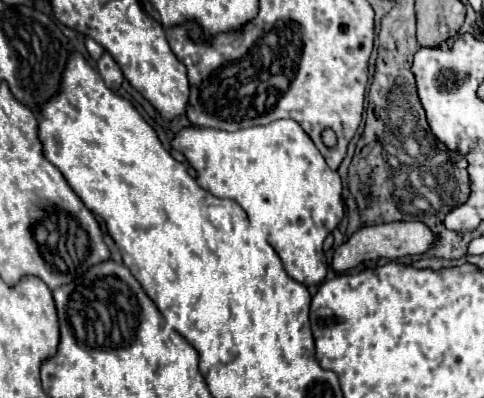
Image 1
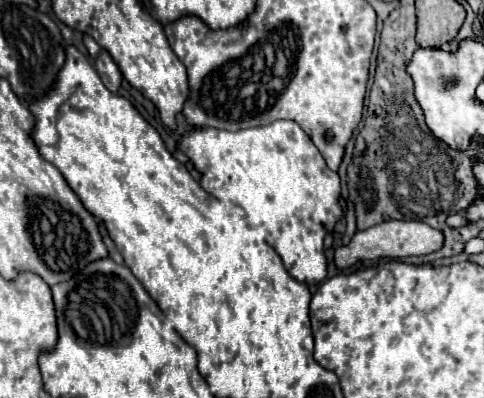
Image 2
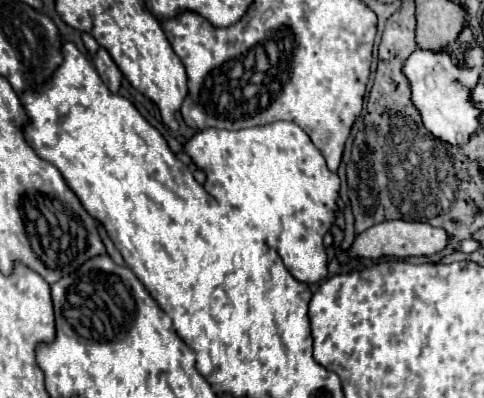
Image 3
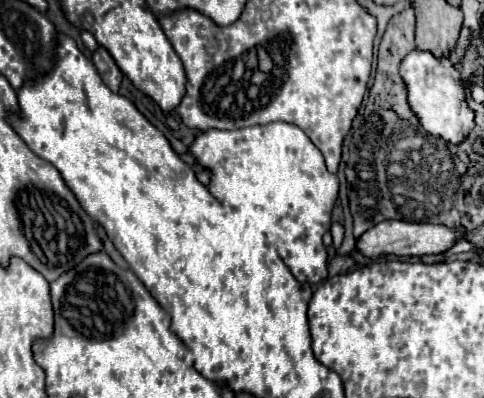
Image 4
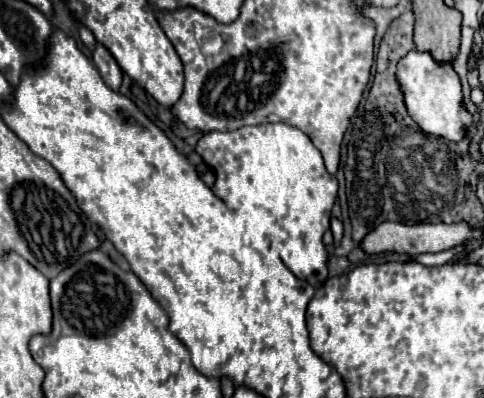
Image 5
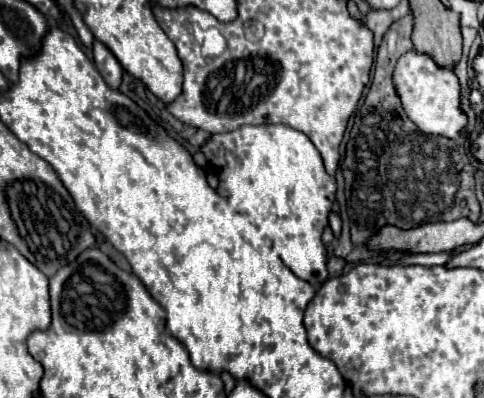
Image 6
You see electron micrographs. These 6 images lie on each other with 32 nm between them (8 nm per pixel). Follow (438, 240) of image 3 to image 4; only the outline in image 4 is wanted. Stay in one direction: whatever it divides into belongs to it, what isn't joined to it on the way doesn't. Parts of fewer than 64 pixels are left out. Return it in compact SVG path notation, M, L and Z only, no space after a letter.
M390 220L390 222L380 222L364 236L358 240L358 250L368 256L376 258L380 254L396 254L396 256L424 256L424 254L440 254L448 248L452 248L458 240L464 238L464 228L448 228L442 224L410 224L410 222L400 222L400 220Z

